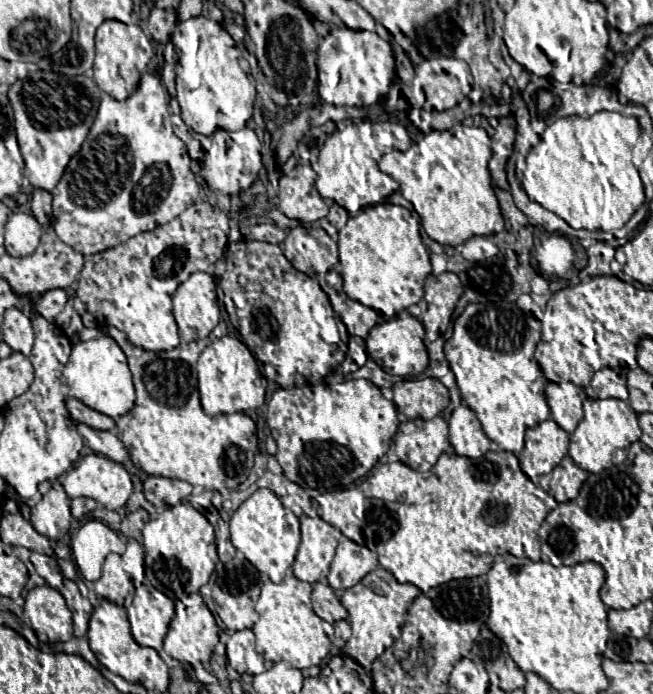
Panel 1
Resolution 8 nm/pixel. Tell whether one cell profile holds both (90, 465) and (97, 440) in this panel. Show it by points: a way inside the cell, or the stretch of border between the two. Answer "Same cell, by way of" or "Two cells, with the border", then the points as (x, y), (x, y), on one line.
Two cells, with the border (88, 451), (100, 455), (105, 455), (106, 457), (112, 459), (112, 461), (117, 461), (118, 463), (124, 464)

